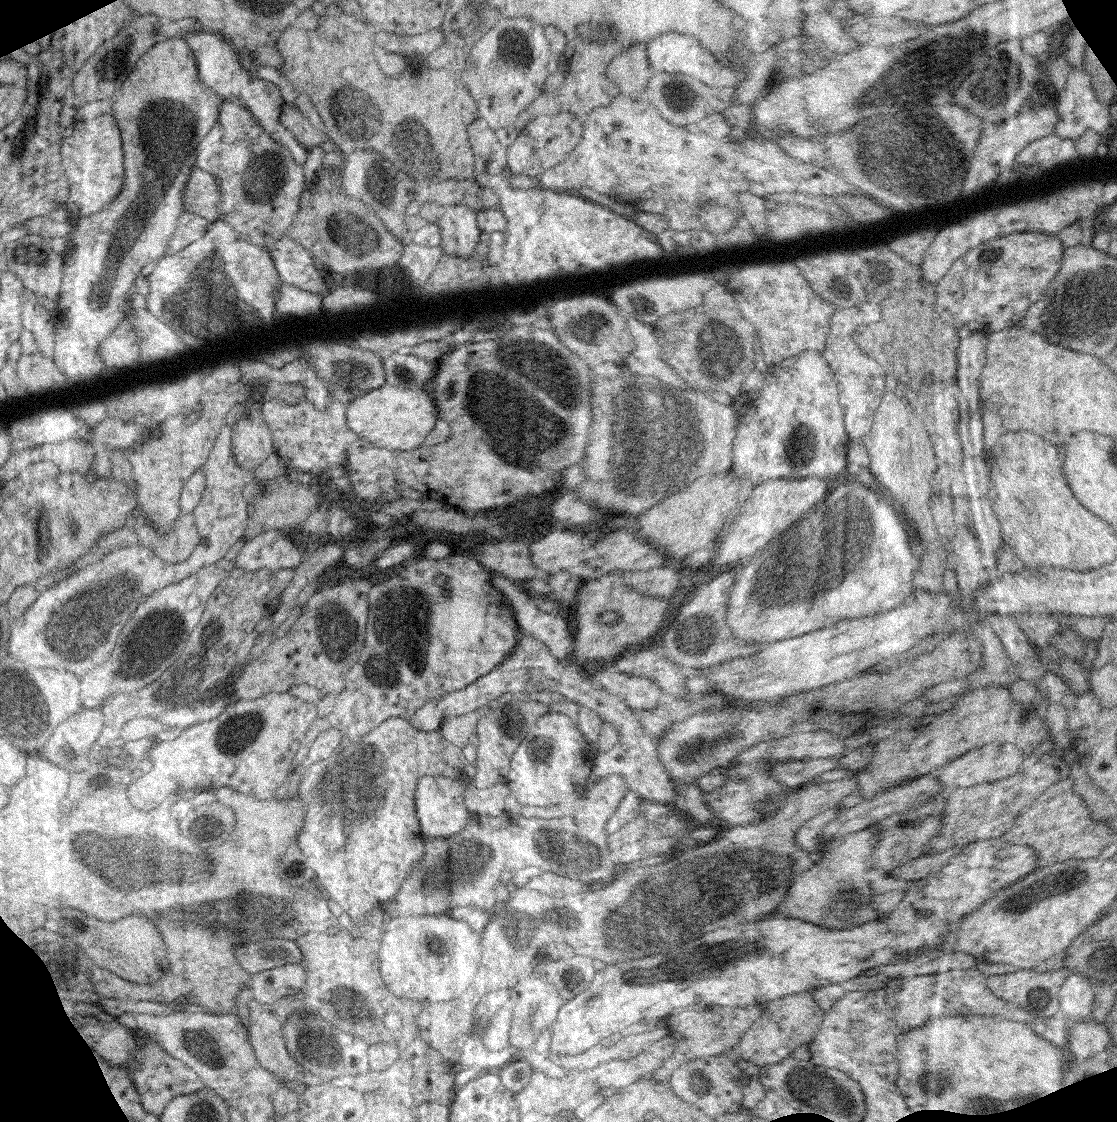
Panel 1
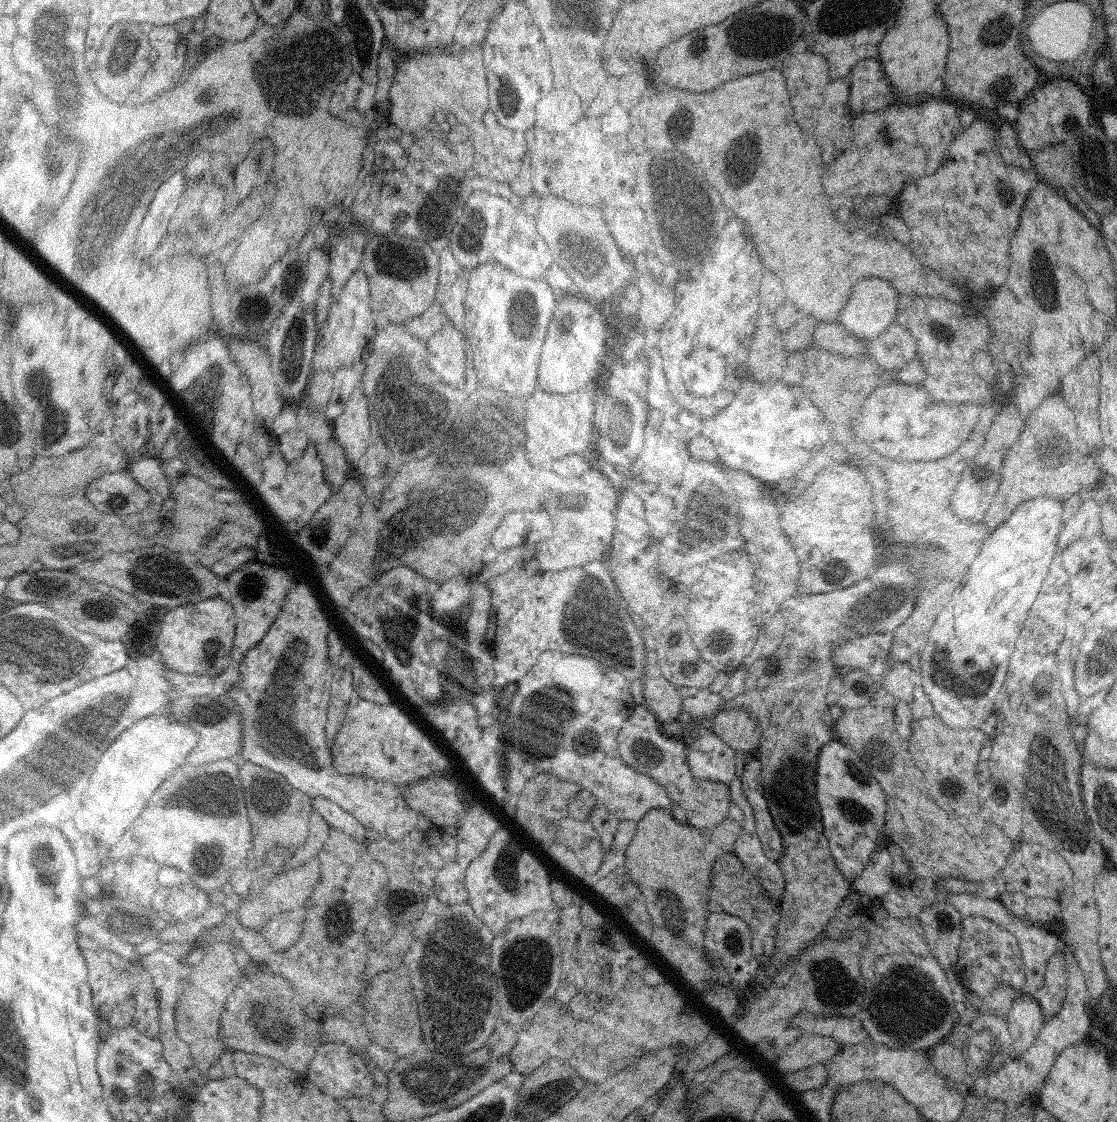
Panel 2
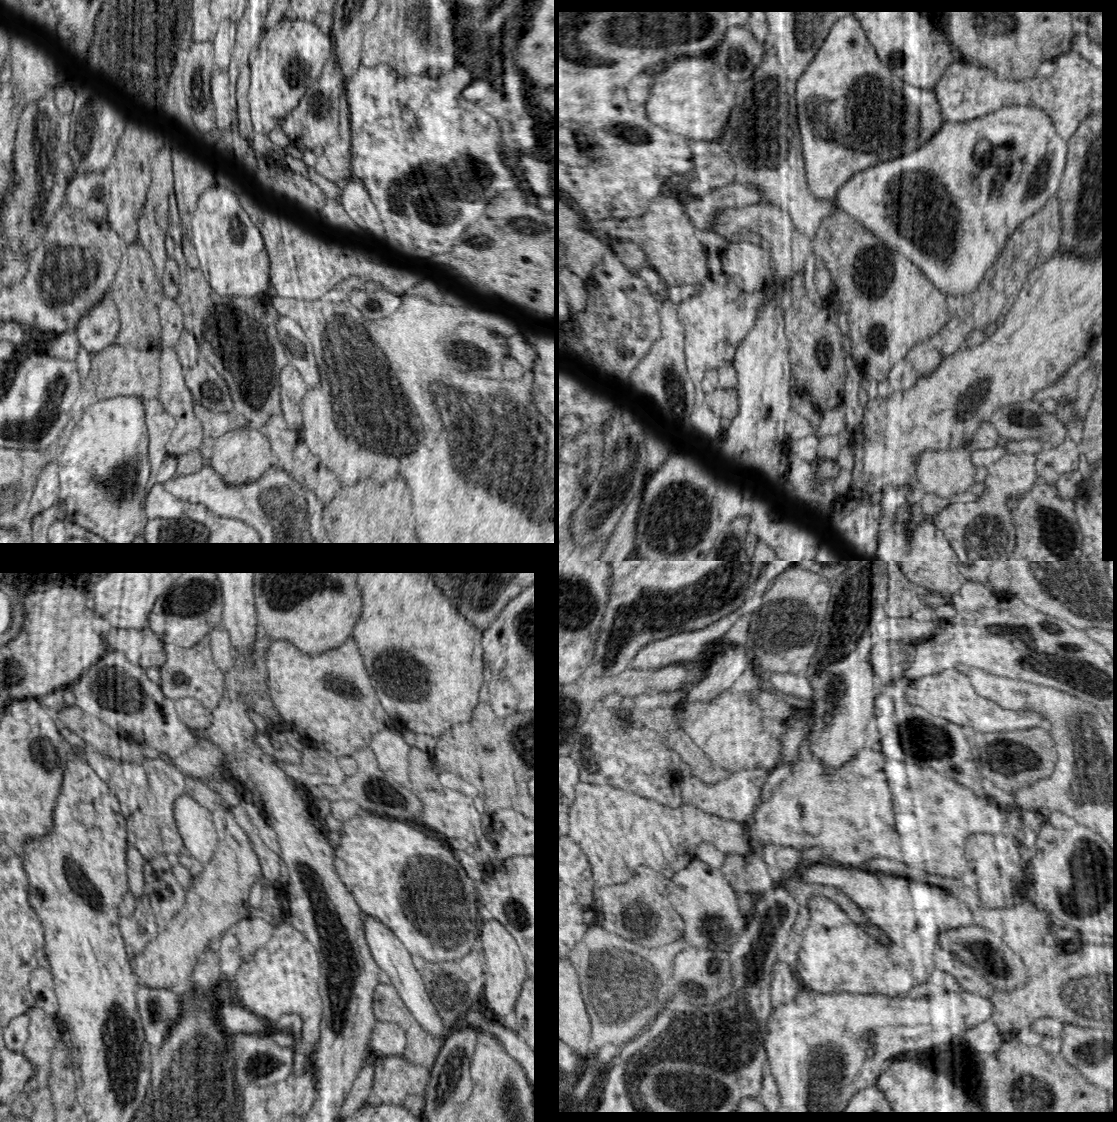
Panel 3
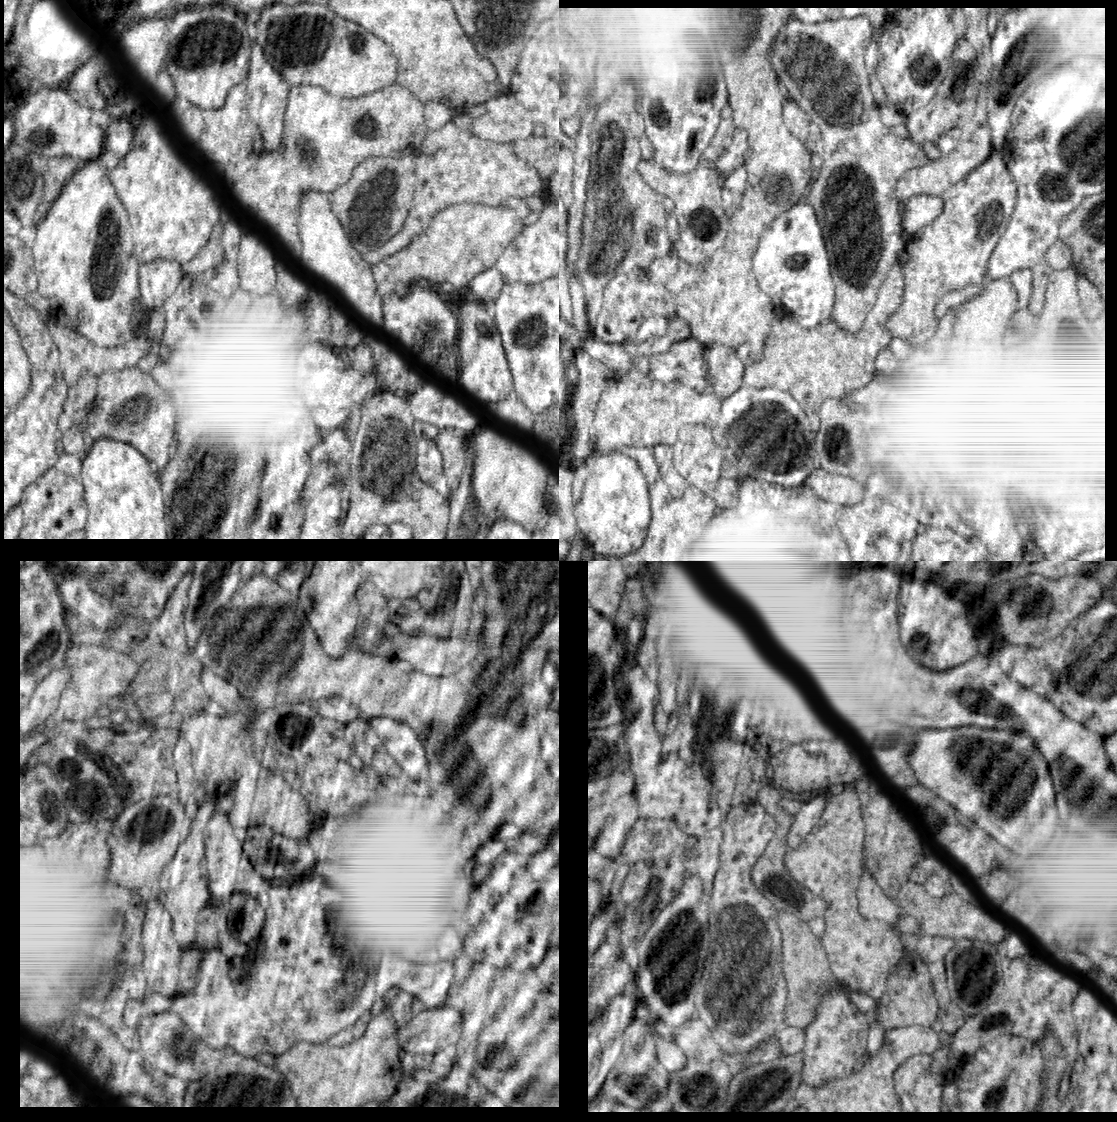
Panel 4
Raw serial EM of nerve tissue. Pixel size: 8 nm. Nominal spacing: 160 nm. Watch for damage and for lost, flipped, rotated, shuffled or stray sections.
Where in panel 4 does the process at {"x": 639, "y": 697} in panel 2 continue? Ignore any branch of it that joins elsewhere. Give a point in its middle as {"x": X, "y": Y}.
{"x": 952, "y": 251}

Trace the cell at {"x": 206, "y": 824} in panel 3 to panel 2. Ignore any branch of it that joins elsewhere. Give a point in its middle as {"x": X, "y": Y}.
{"x": 869, "y": 310}

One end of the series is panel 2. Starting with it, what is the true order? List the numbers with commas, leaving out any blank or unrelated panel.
2, 4, 1, 3

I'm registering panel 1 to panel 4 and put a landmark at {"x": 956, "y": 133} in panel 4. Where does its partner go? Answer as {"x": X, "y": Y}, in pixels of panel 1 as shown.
{"x": 465, "y": 737}

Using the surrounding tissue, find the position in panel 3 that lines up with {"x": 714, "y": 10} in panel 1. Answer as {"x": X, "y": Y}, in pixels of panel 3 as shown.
{"x": 980, "y": 685}

